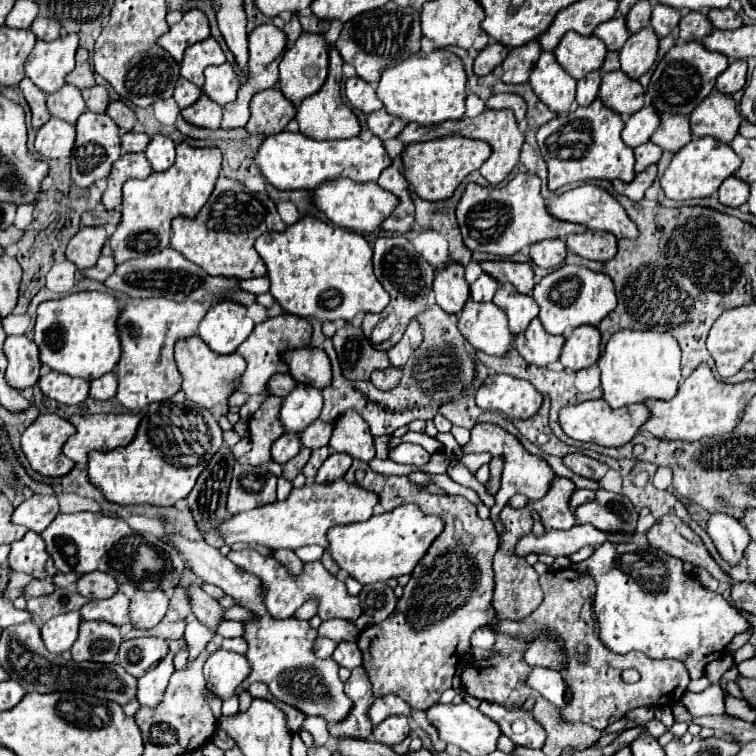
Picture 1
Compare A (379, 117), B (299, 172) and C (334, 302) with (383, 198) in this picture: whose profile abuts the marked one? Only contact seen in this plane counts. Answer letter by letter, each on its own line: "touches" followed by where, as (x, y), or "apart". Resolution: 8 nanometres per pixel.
A: apart
B: touches (343, 177)
C: touches (347, 228)

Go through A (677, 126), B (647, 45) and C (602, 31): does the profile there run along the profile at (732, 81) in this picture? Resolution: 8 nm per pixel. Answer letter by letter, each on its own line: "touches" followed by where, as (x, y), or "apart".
A: apart
B: apart
C: apart

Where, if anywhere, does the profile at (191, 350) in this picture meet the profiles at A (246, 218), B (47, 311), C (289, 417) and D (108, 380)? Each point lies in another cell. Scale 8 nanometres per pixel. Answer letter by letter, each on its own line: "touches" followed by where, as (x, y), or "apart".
A: apart
B: apart
C: apart
D: apart

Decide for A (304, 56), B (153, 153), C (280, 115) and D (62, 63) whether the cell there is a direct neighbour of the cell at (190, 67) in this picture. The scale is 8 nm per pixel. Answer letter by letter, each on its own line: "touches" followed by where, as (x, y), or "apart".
A: apart
B: apart
C: apart
D: apart

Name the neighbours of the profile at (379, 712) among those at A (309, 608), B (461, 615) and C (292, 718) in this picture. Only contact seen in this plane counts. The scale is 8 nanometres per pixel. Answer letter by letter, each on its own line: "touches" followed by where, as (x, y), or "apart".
A: apart
B: touches (398, 696)
C: apart

